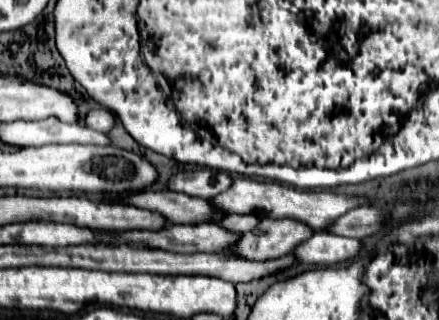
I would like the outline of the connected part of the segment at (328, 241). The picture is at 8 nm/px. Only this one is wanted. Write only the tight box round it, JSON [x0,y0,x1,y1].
[293,232,361,266]

